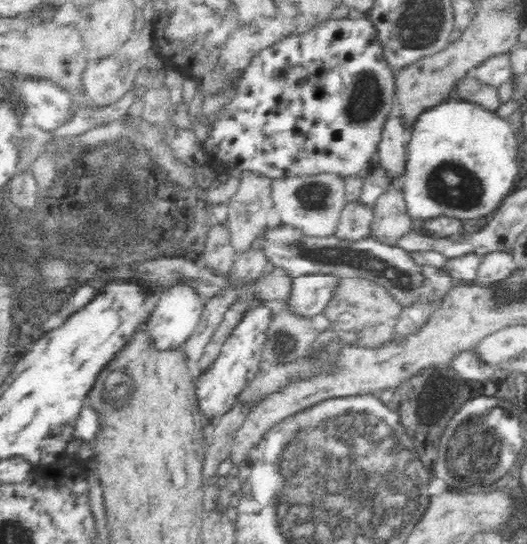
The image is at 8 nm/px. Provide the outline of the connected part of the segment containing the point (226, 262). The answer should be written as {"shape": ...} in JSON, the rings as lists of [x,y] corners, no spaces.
{"shape":[[[216,222],[208,231],[204,252],[200,257],[203,269],[211,269],[215,276],[230,276],[237,251],[230,243],[227,224]]]}

